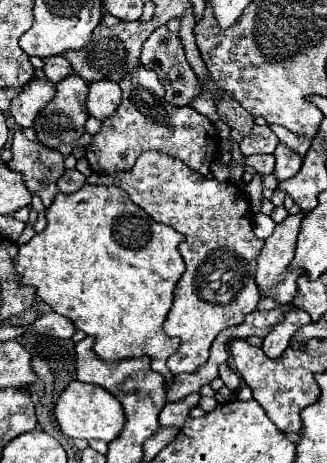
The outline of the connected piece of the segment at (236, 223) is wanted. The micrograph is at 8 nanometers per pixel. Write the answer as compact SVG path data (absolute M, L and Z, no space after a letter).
M144 152L128 172L90 174L86 180L88 184L124 188L130 200L144 208L156 222L184 234L184 242L178 250L186 262L186 272L176 284L164 332L180 338L180 348L168 358L170 372L194 372L208 360L212 340L224 328L242 324L244 316L256 310L256 304L262 298L254 282L254 272L264 240L256 238L252 232L252 208L248 196L242 190L236 190L232 182L210 180L196 174L196 170L180 160L160 152Z

